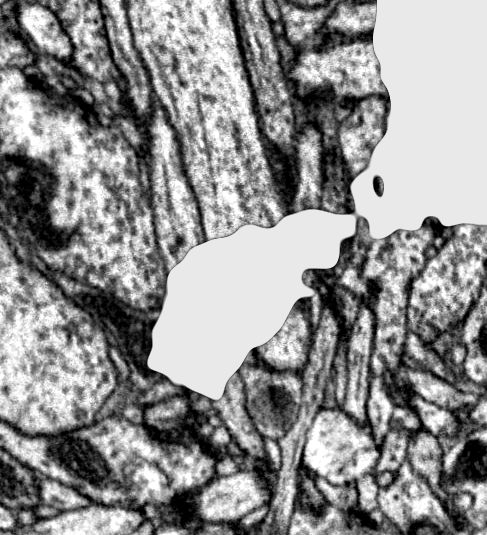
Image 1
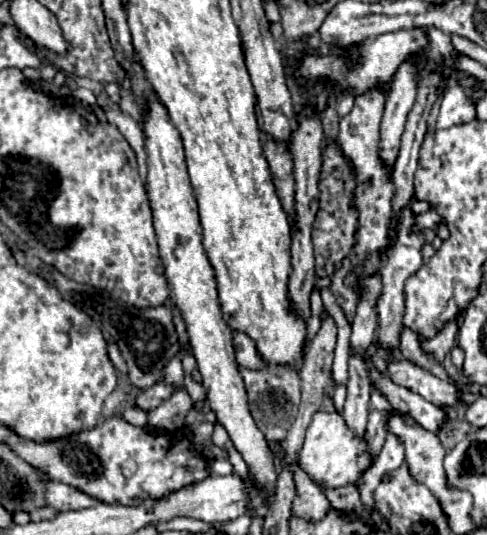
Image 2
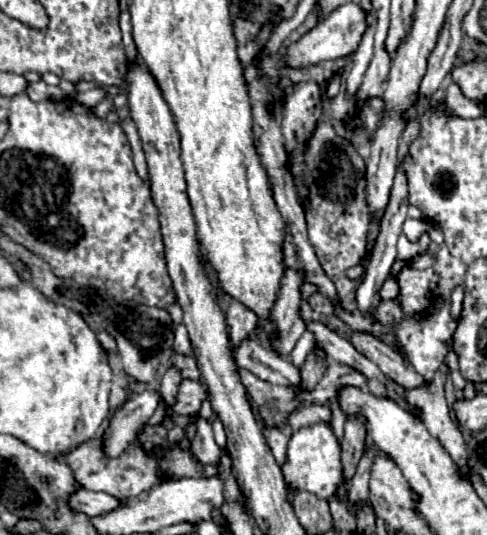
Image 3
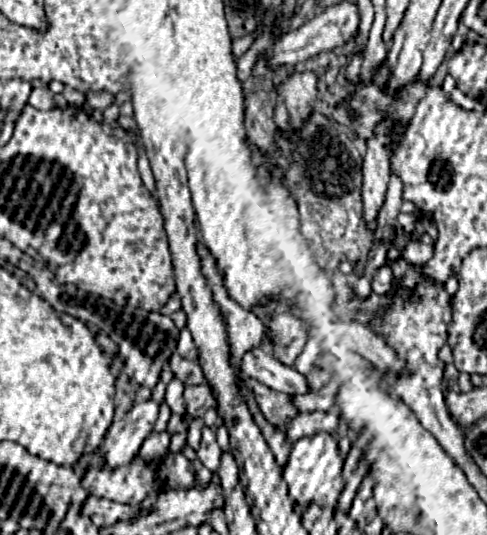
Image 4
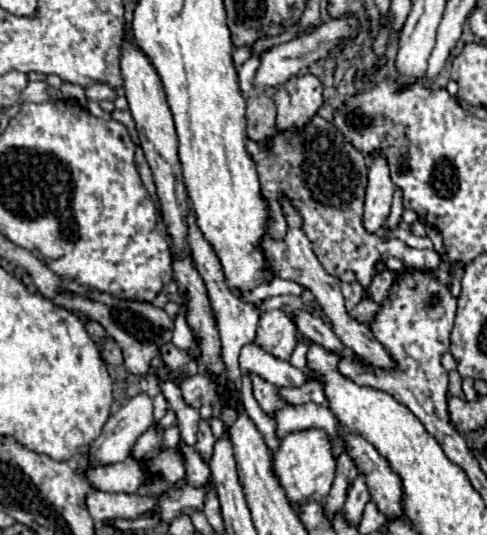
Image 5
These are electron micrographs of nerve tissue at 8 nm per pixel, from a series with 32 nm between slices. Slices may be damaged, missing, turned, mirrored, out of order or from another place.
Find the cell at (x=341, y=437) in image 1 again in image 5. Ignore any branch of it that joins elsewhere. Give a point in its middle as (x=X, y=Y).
(x=305, y=465)

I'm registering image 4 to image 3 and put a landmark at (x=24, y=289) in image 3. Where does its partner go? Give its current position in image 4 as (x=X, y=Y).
(x=28, y=296)

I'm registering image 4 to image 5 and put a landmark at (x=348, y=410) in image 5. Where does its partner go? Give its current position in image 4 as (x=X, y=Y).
(x=356, y=415)

